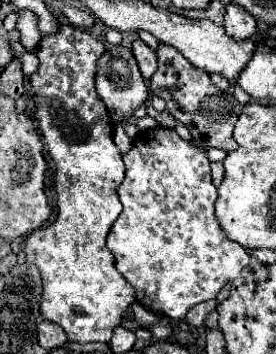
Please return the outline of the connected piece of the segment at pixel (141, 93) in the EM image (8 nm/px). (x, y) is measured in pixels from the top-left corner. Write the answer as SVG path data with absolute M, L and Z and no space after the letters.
M120 44L120 46L106 50L100 56L98 70L96 70L96 90L98 90L98 96L104 100L106 108L120 112L122 118L128 118L138 106L142 106L146 102L148 86L144 84L144 78L138 70L138 62L130 48Z

